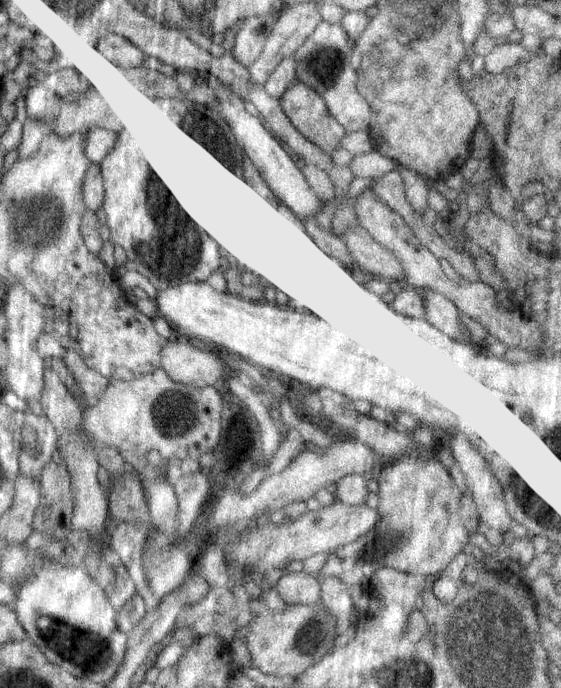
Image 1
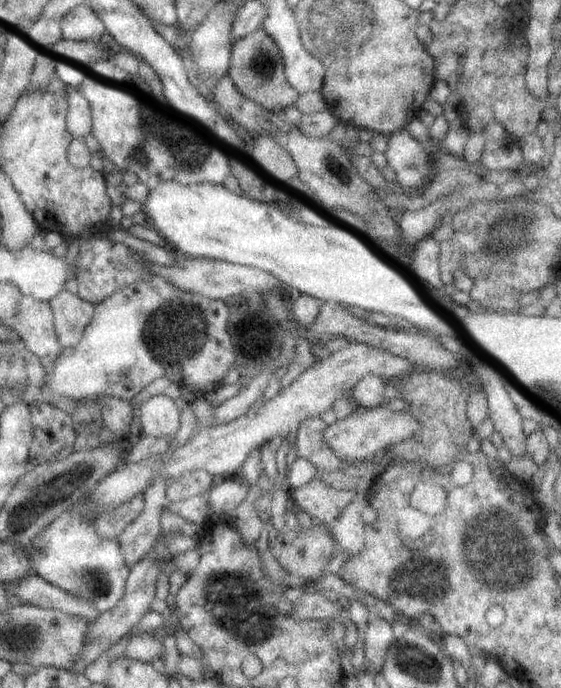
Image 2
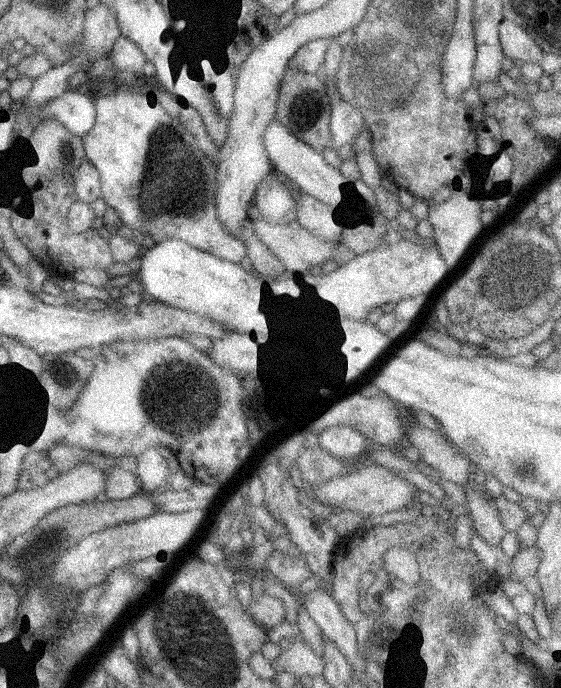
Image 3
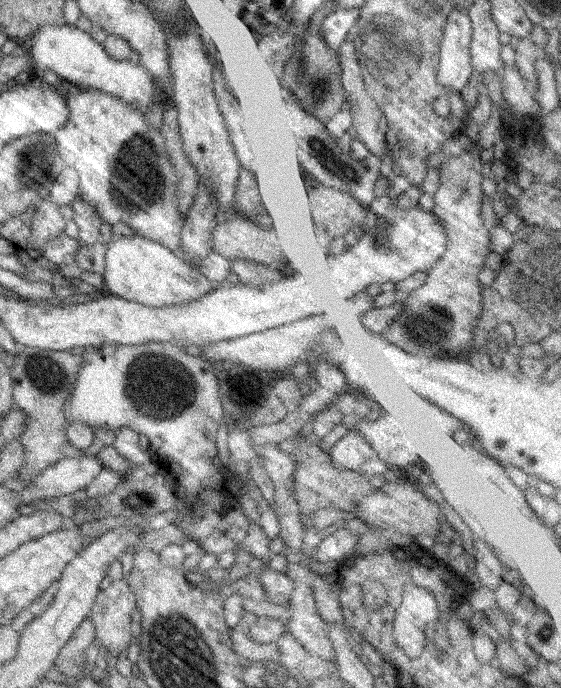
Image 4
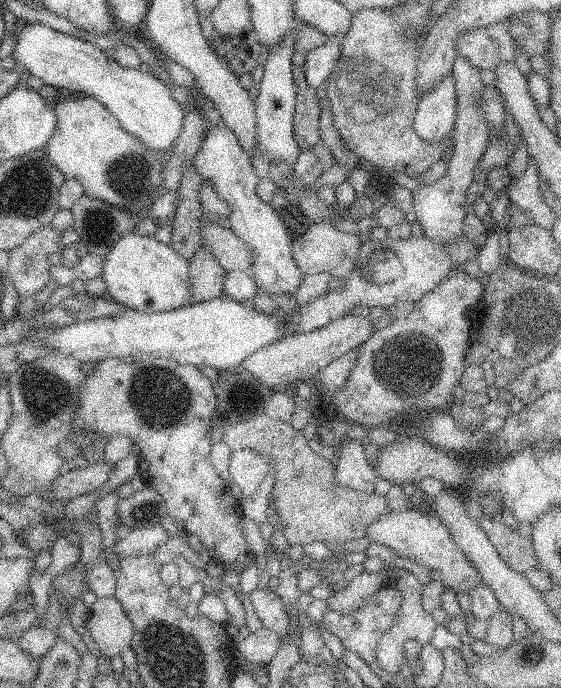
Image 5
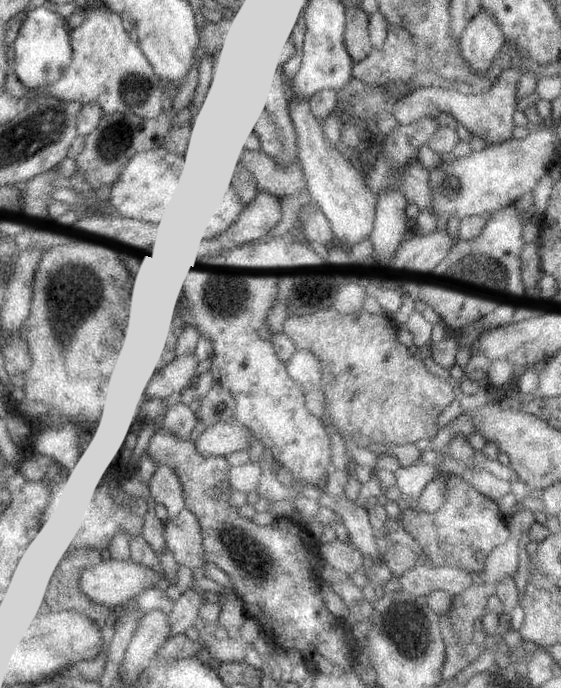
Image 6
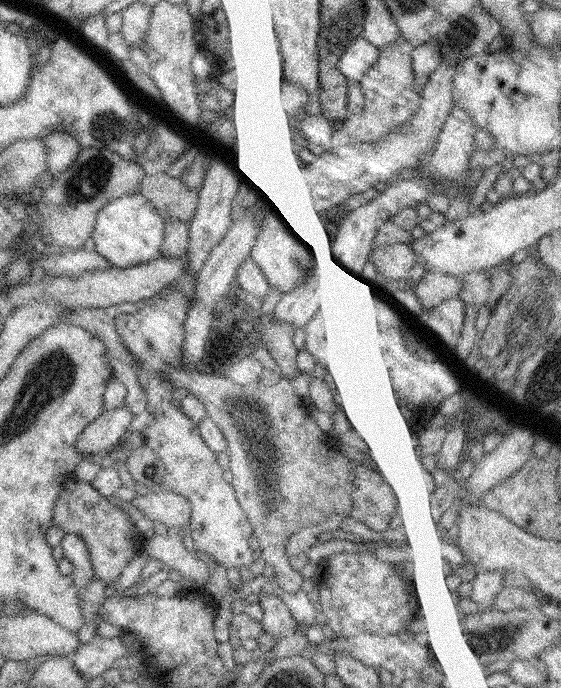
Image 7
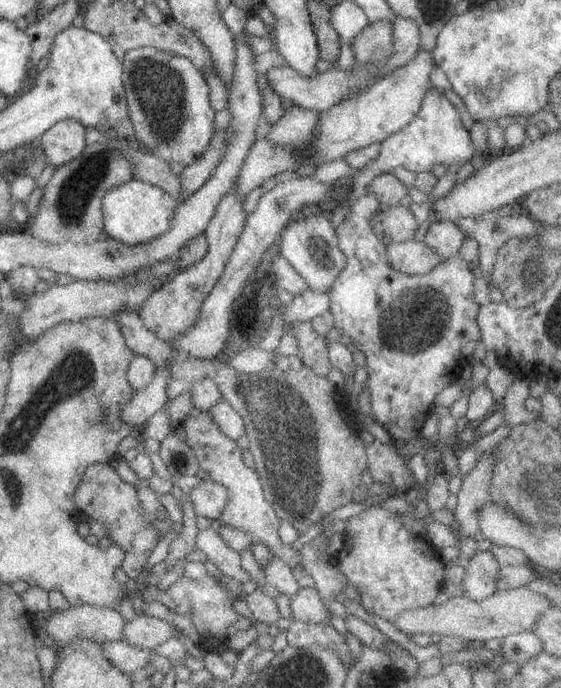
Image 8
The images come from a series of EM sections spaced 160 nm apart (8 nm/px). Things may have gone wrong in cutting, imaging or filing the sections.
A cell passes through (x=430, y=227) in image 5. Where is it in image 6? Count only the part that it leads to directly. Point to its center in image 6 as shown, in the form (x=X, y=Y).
(x=490, y=116)

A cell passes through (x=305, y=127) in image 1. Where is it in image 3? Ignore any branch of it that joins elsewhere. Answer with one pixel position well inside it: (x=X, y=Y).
(x=303, y=107)

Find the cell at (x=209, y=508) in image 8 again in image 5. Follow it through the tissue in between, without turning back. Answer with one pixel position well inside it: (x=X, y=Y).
(x=139, y=542)

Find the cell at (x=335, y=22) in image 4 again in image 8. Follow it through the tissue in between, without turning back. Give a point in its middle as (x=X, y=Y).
(x=347, y=19)

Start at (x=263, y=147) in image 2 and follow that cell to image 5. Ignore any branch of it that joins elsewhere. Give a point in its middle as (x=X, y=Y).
(x=321, y=250)

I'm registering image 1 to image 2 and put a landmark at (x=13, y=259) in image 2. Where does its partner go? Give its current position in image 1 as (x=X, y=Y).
(x=17, y=326)

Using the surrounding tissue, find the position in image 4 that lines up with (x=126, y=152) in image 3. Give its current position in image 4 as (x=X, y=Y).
(x=106, y=155)

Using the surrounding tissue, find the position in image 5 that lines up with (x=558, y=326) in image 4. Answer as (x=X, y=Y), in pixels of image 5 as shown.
(x=534, y=368)

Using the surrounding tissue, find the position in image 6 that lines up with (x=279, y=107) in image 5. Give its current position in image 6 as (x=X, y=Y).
(x=326, y=27)

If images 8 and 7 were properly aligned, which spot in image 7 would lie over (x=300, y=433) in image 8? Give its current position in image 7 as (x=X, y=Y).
(x=273, y=447)

